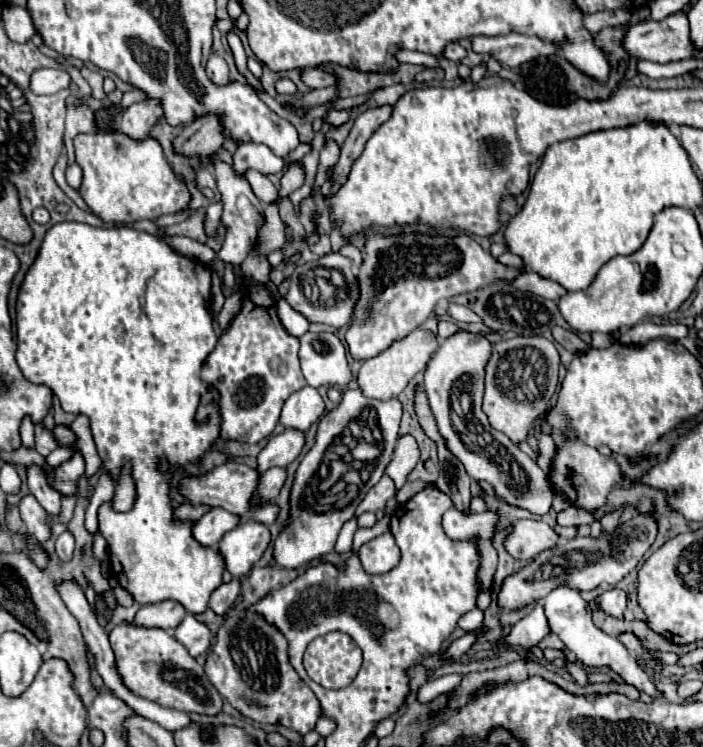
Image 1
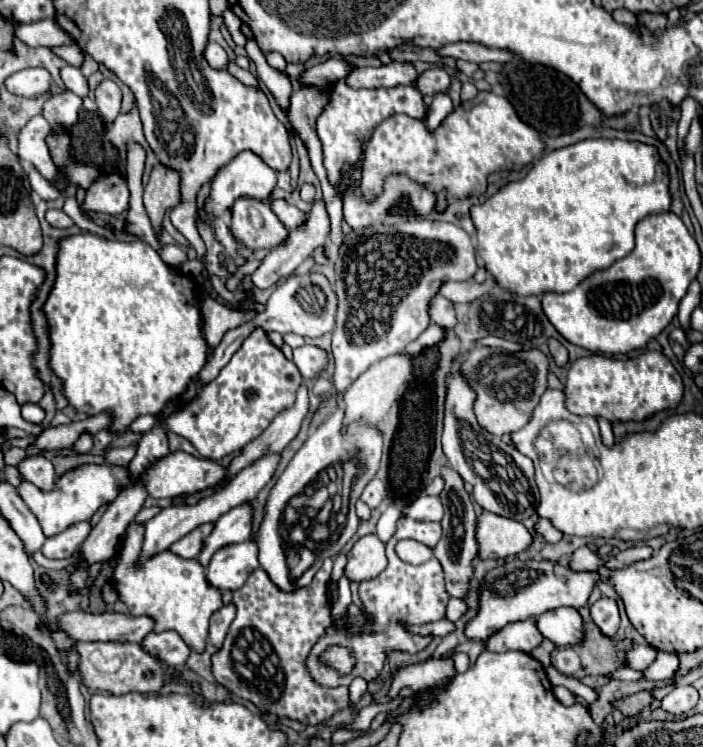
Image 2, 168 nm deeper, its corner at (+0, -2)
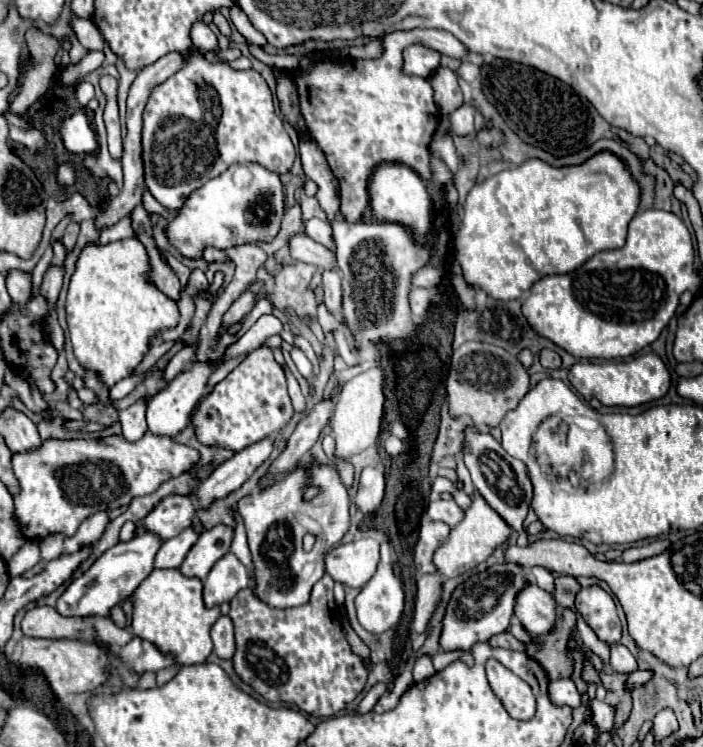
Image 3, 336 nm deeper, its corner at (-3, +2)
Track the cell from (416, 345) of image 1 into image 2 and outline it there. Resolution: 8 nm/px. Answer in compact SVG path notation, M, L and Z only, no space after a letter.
M398 352L392 354L380 362L376 362L374 366L370 366L364 374L360 374L346 390L344 394L344 424L350 424L352 420L366 420L368 424L378 426L380 420L384 418L384 414L390 410L390 406L394 404L394 400L398 398L398 394L402 392L402 386L406 386L406 382L410 380L410 374L414 370L412 366L414 356L408 352Z

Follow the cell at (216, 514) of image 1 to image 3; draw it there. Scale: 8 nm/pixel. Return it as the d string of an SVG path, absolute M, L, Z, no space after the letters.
M187 528L181 534L177 534L175 538L163 542L161 548L159 548L159 552L157 552L157 556L155 556L153 568L161 568L161 570L179 568L181 562L183 562L183 558L185 558L185 554L197 542L197 538L199 536L191 528Z

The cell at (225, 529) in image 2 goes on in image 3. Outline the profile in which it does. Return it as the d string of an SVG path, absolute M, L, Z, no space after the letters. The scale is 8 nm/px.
M215 526L211 530L205 530L199 540L193 544L193 548L187 552L183 564L179 566L181 574L187 578L205 578L213 564L229 552L233 540L233 530L229 526Z

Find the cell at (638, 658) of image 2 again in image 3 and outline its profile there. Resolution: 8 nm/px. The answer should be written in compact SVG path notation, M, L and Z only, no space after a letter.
M613 644L611 646L611 666L615 672L627 676L637 670L637 660L623 644Z

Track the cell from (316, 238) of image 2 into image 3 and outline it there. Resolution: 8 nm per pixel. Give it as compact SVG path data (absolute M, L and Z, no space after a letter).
M253 284L249 290L245 290L245 294L241 294L241 296L231 304L231 308L225 312L225 316L223 316L223 320L221 320L221 332L227 330L227 328L233 326L235 322L239 322L245 314L251 312L251 308L253 308L253 298L257 296L259 288L261 288L261 284Z

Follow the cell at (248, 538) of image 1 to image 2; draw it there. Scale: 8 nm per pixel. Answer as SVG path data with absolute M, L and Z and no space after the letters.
M246 540L216 550L206 568L206 578L218 590L238 590L258 566L258 544Z

